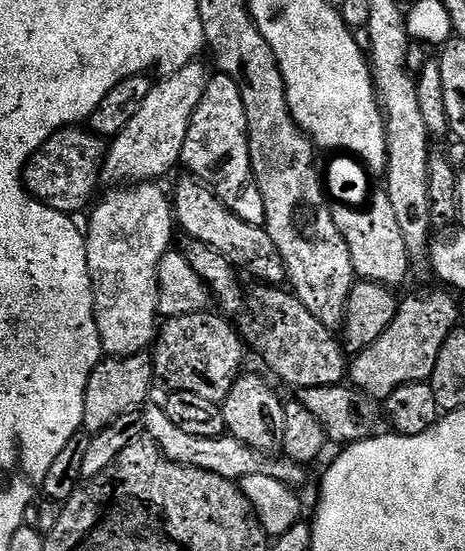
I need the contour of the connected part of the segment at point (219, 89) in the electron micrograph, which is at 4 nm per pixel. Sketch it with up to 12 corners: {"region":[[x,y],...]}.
{"region":[[210,76],[180,164],[264,226],[235,79]]}

